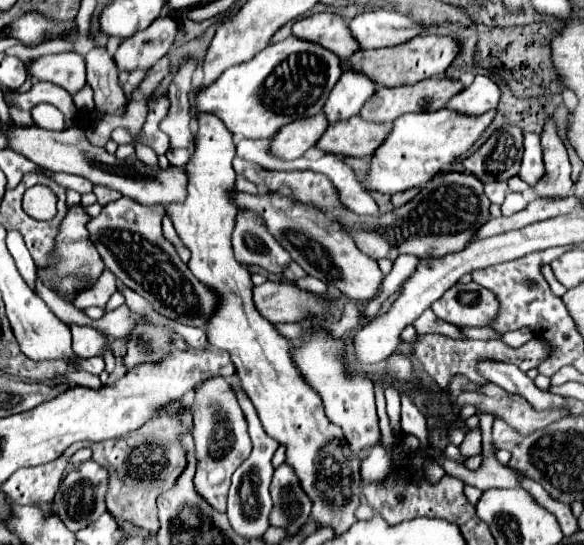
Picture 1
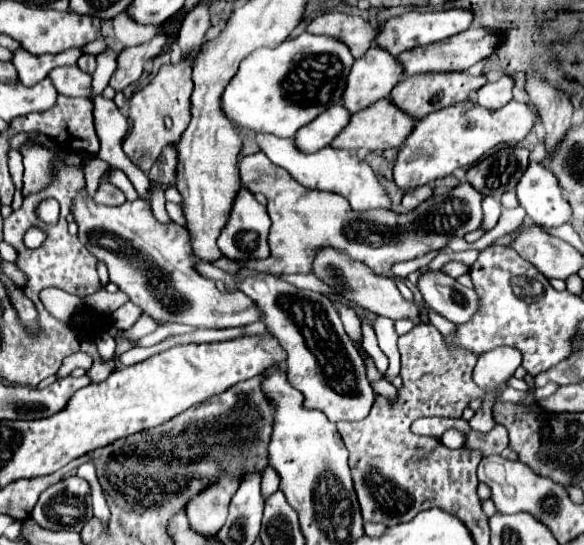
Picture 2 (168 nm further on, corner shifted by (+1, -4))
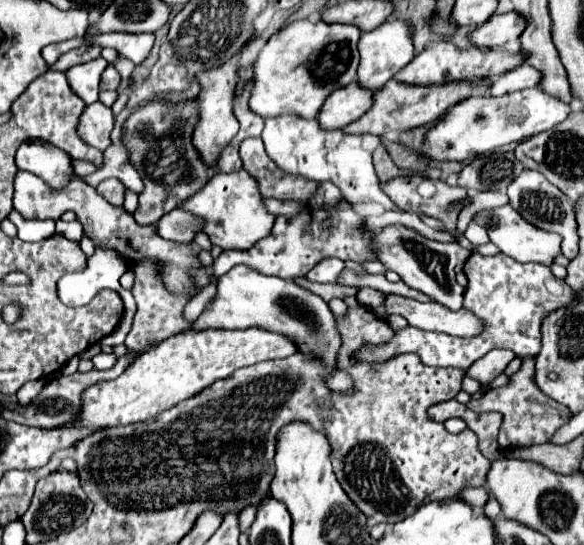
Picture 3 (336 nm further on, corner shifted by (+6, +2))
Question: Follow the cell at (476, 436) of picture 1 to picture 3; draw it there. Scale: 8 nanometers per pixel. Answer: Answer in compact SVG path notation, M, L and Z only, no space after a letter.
M493 349L493 351L489 351L485 357L481 357L481 359L477 359L469 369L467 369L467 375L471 377L471 379L475 379L475 381L479 381L481 383L481 393L485 395L491 387L489 387L489 383L497 377L497 375L501 375L503 371L505 371L505 367L509 365L509 361L515 357L515 353L513 351L509 351L509 349Z

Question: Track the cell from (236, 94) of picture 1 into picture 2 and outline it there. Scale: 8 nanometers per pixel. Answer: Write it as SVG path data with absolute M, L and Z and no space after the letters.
M302 33L276 47L262 47L250 53L222 95L222 109L238 129L292 137L322 111L342 101L344 73L348 77L354 57L346 43L328 37Z

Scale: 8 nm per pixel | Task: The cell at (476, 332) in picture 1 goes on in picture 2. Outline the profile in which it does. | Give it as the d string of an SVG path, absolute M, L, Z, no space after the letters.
M426 307L426 311L428 311L428 319L430 319L430 323L432 323L442 335L450 335L450 333L454 333L454 329L456 329L454 323L450 323L448 319L444 319L444 317L438 315L436 311L430 311L430 307Z

